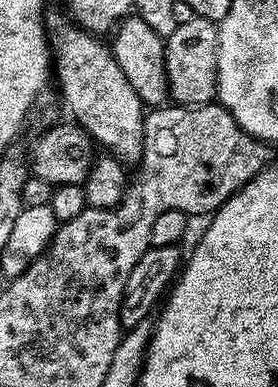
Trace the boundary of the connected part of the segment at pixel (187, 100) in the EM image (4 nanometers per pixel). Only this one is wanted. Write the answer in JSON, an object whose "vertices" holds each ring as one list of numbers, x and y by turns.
{"vertices":[[198,16,193,20,180,22,176,30,165,38,165,45,167,48,167,77,170,93,174,97,176,94,180,98,178,101,183,104,206,104,212,101,219,88,220,35,218,25,210,22,208,18]]}

